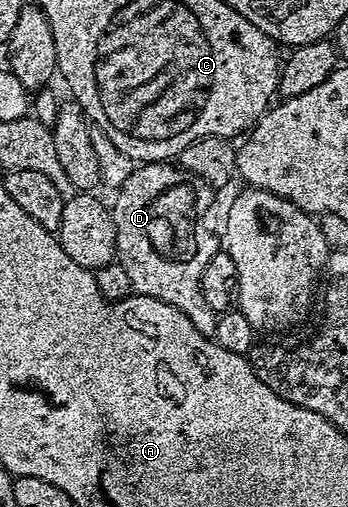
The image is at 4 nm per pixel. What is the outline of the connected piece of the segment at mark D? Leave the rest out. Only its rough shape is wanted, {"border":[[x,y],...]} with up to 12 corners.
{"border":[[145,162],[111,204],[138,296],[212,338],[201,279],[219,251],[215,189]]}

